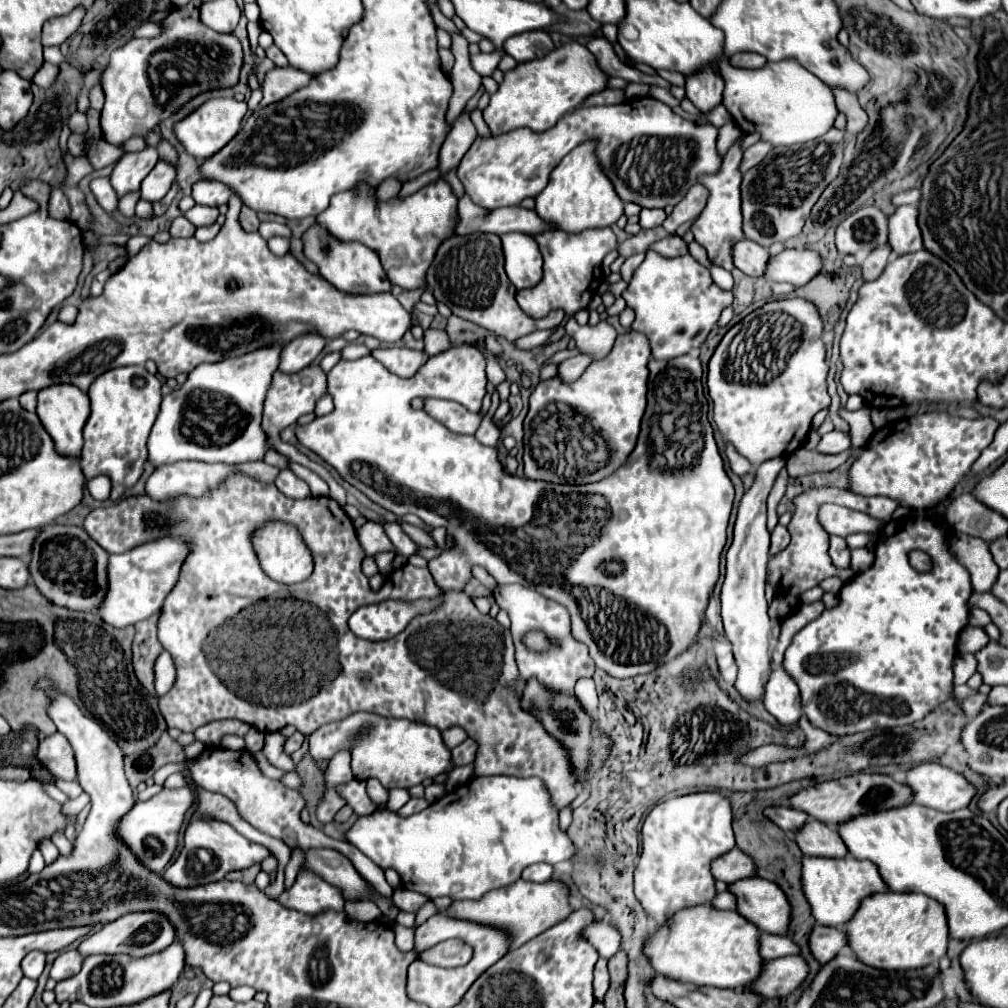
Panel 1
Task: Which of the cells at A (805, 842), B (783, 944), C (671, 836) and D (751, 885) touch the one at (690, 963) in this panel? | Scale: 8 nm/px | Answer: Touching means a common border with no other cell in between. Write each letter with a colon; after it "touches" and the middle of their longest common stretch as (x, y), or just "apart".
A: apart
B: touches (758, 947)
C: touches (681, 908)
D: touches (748, 920)

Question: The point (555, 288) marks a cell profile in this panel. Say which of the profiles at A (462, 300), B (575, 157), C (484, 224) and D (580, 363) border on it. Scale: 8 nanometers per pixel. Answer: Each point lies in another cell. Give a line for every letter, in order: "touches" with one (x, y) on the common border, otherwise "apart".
A: touches (533, 316)
B: touches (581, 232)
C: touches (539, 232)
D: apart

